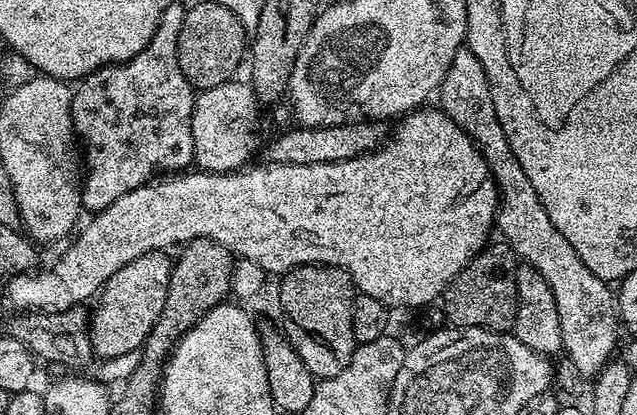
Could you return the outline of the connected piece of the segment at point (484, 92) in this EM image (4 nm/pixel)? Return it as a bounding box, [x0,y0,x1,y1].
[436,49,620,380]

